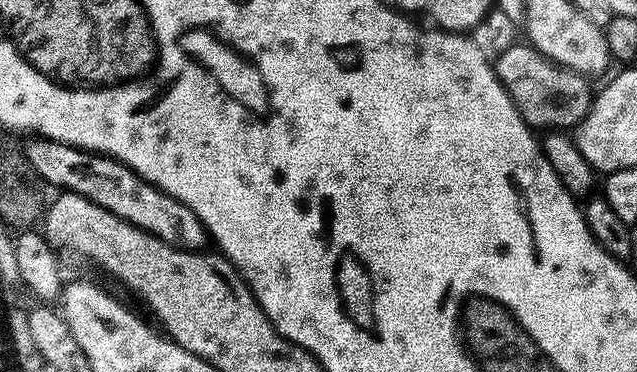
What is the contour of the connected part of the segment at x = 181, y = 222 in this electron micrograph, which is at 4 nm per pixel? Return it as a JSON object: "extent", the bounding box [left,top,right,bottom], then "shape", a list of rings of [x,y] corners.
{"extent":[22,137,209,251],"shape":[[[31,137],[24,143],[27,144],[22,144],[23,156],[29,161],[29,165],[33,165],[44,184],[52,183],[59,187],[55,189],[85,197],[101,205],[101,209],[109,209],[109,213],[121,217],[126,223],[132,223],[182,251],[202,251],[208,246],[206,243],[209,243],[209,236],[203,222],[197,217],[197,213],[193,213],[193,209],[189,209],[189,205],[177,201],[172,195],[166,195],[162,189],[145,181],[124,163],[52,139]]]}

